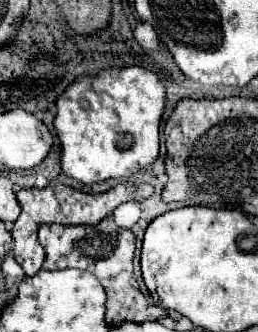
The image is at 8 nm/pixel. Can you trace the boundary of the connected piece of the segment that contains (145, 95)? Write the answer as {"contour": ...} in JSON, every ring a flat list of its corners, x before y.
{"contour":[[140,66,112,68,106,72,98,72,98,76,86,76,86,80,82,80,80,76,56,100,54,128,62,148,62,156,60,156,62,172,66,172,70,178,78,182,94,184,110,178,132,176,134,172,148,168,158,158,158,150,160,150,158,130,160,130,164,104,166,104,164,86,156,78,156,74,146,68]]}

